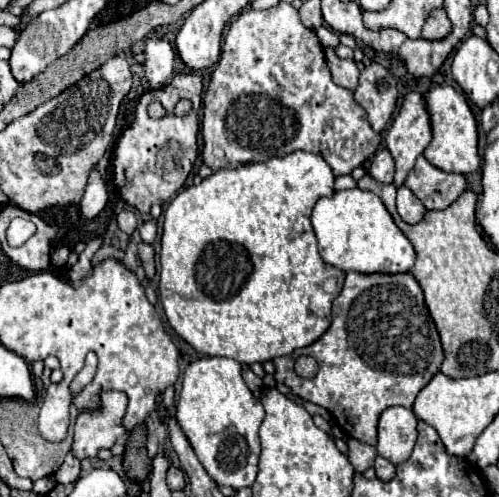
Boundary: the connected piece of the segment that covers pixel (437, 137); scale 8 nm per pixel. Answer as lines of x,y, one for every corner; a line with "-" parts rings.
436,85
434,89
424,93
424,101
426,101
426,111
430,113
430,127
432,127
432,141
424,149
424,157
434,167
448,173
462,173
462,175
474,173
480,167
478,129
466,97
450,85

